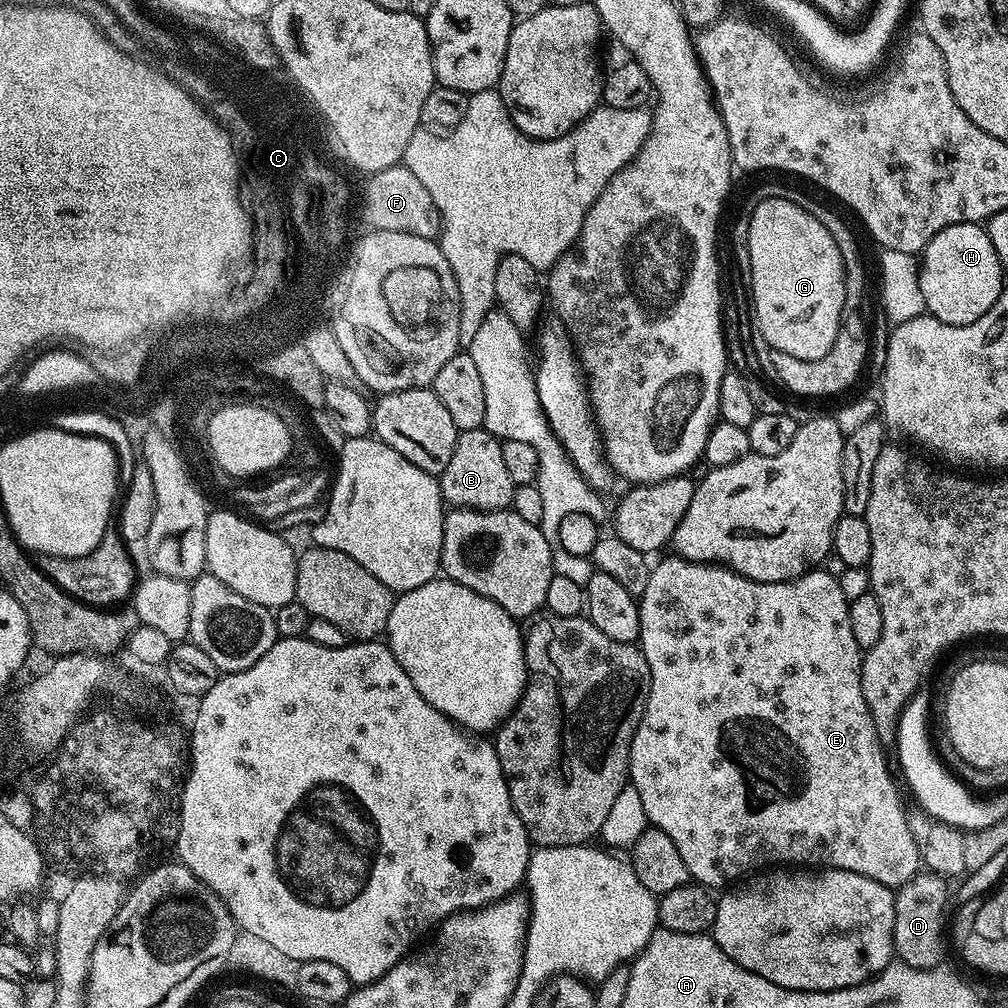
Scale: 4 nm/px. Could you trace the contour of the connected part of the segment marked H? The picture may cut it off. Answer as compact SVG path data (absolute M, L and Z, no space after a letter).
M976 222L946 226L946 230L934 234L934 238L930 238L919 257L919 267L922 298L925 299L926 309L947 324L969 324L982 318L982 314L986 314L986 310L994 306L1006 286L1006 274L998 262L998 254L994 250L994 242L990 242L988 229Z

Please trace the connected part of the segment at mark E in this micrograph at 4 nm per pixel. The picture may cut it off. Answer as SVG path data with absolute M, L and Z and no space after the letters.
M675 554L669 557L651 565L646 590L638 597L638 647L650 666L650 694L630 746L628 774L631 788L638 790L642 797L649 825L670 837L670 842L678 846L678 854L682 854L682 862L686 862L689 877L709 890L723 889L745 874L784 865L841 868L874 878L874 882L882 882L882 886L893 890L910 882L922 868L920 844L917 833L915 836L908 825L900 792L884 761L885 745L876 732L872 711L862 694L862 649L854 642L854 632L850 630L849 602L839 579L829 572L813 570L796 580L754 582L723 564L699 564Z

